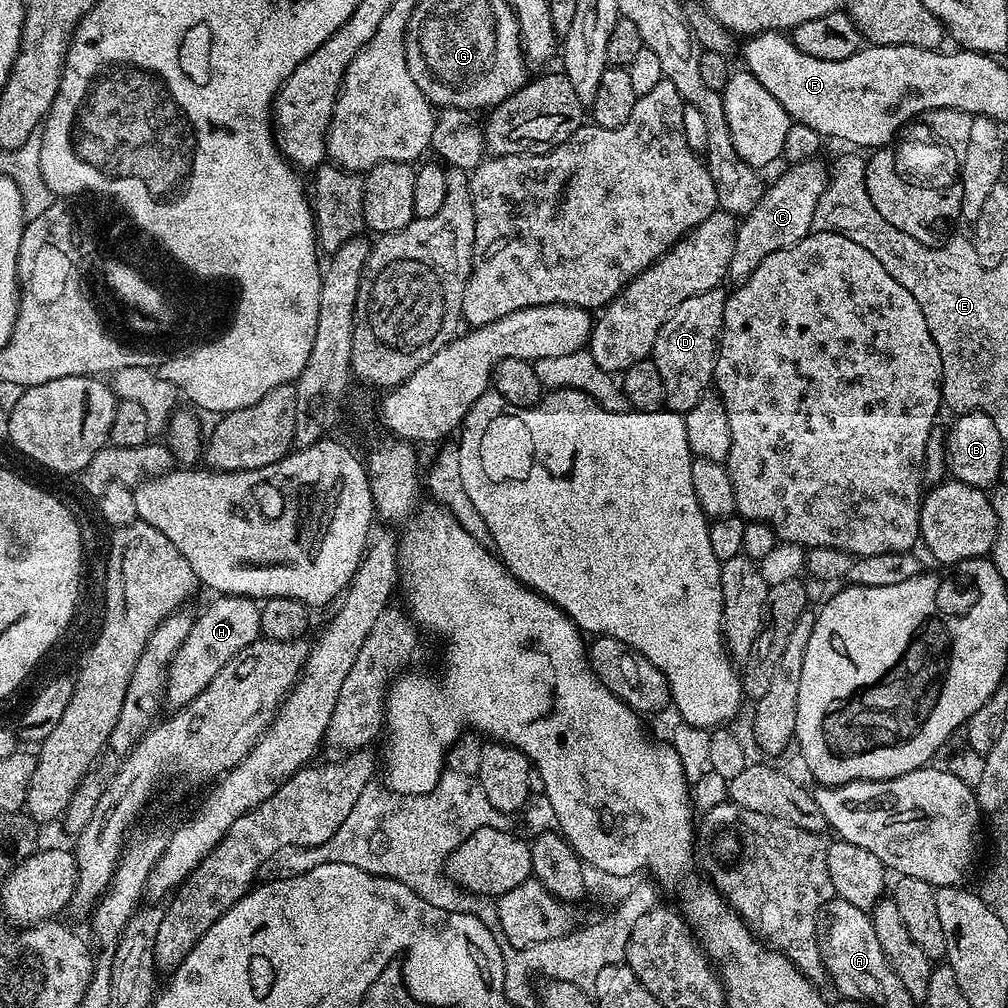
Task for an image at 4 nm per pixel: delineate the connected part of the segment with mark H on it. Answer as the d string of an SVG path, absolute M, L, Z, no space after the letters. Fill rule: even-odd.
M223 594L215 597L216 601L199 617L195 617L192 630L186 642L176 652L176 657L168 664L166 683L162 688L163 695L168 695L172 706L183 706L190 703L246 646L250 646L255 640L261 639L260 635L260 604L250 596L226 596Z

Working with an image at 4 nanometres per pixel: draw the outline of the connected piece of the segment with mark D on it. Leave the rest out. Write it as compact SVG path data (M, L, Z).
M723 287L706 290L706 294L698 294L682 302L682 306L678 306L672 313L672 317L660 327L660 333L656 335L656 341L652 343L650 359L658 366L658 374L662 374L662 386L666 386L664 402L669 412L681 414L689 412L706 395L713 383L718 341L724 327L724 307L728 305L728 296L724 291Z

